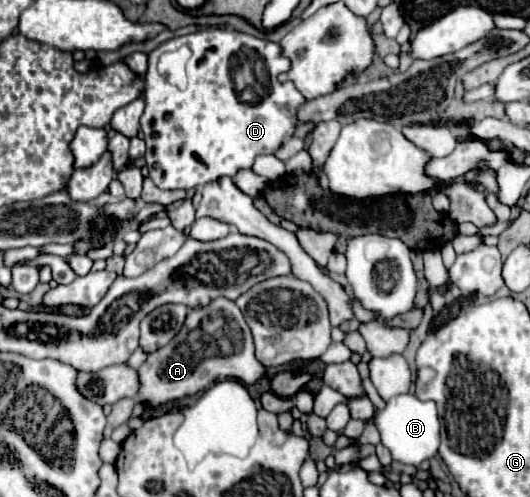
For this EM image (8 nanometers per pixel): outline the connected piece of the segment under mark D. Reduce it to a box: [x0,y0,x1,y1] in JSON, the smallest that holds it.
[140,29,304,191]

